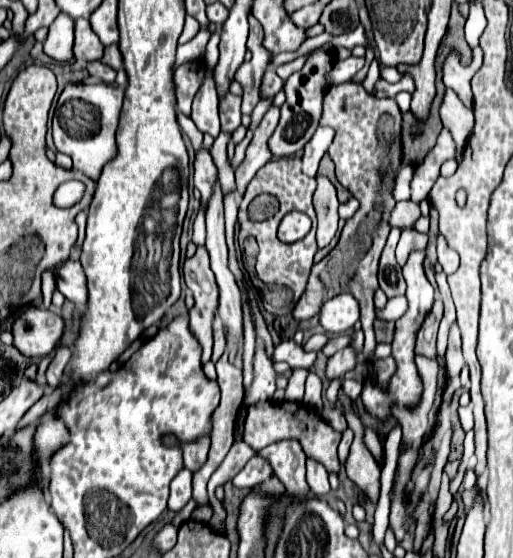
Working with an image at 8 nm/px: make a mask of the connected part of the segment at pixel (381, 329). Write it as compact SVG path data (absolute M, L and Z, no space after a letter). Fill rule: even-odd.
M376 320L374 322L374 334L376 334L376 342L392 342L392 322L384 322L384 320Z

